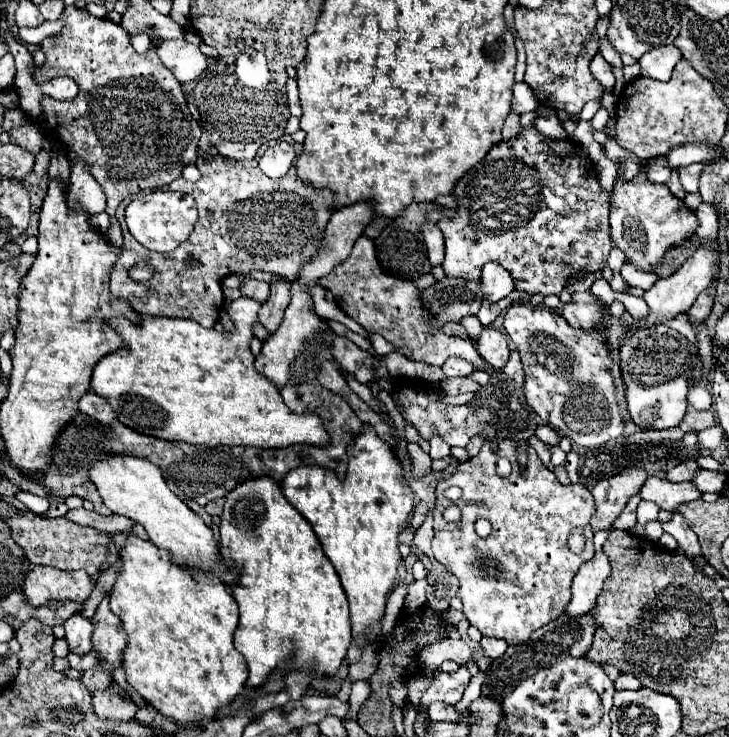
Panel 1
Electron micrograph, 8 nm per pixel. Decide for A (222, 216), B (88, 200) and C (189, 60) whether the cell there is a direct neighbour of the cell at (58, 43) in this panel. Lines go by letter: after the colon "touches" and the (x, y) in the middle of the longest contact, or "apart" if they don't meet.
A: touches (123, 199)
B: touches (95, 180)
C: touches (167, 67)

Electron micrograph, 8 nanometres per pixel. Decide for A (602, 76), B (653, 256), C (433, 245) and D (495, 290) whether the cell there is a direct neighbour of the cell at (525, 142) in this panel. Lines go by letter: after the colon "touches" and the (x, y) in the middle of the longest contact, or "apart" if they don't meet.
A: apart
B: touches (608, 219)
C: touches (444, 241)
D: touches (503, 267)

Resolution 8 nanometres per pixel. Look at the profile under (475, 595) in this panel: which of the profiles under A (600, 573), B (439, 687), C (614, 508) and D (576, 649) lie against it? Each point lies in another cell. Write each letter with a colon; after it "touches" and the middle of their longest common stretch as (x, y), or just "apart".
A: touches (572, 581)
B: apart
C: touches (593, 514)
D: touches (537, 629)

